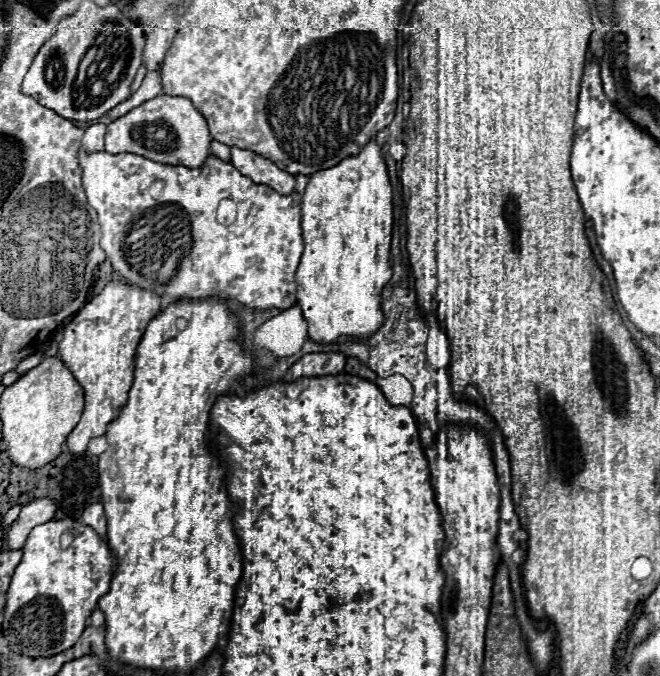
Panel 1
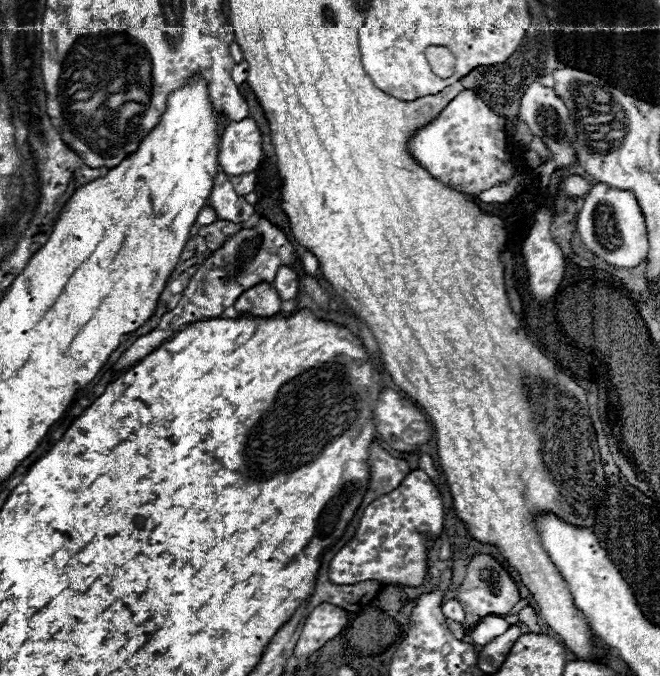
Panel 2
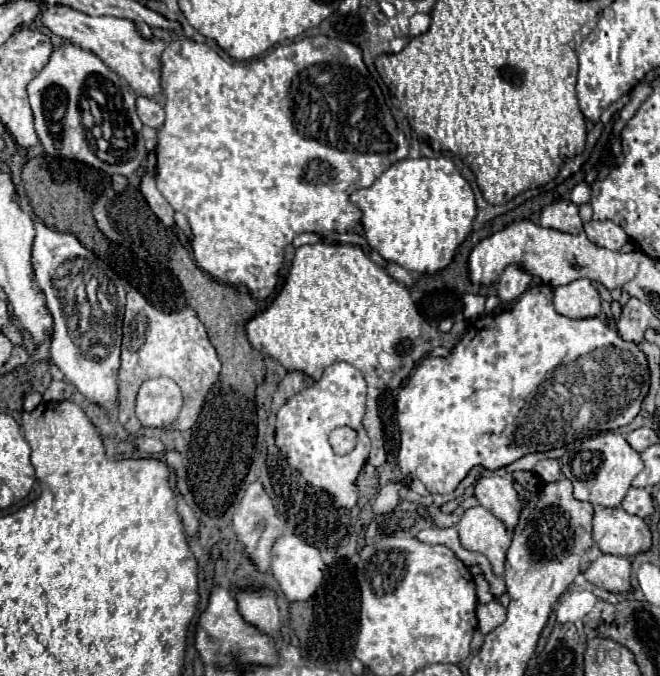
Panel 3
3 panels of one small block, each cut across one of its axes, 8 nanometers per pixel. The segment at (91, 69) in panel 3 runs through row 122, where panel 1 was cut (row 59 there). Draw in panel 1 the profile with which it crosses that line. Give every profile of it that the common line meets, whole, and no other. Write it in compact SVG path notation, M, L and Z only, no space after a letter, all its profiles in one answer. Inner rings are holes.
M82 2L72 16L56 24L56 32L36 54L34 64L24 78L22 92L30 94L42 106L54 110L66 120L96 120L130 96L130 86L142 64L144 42L142 28L122 16L114 4L100 8L94 2ZM92 46L98 48L94 58L96 72L86 72L84 82L76 84L78 66Z

